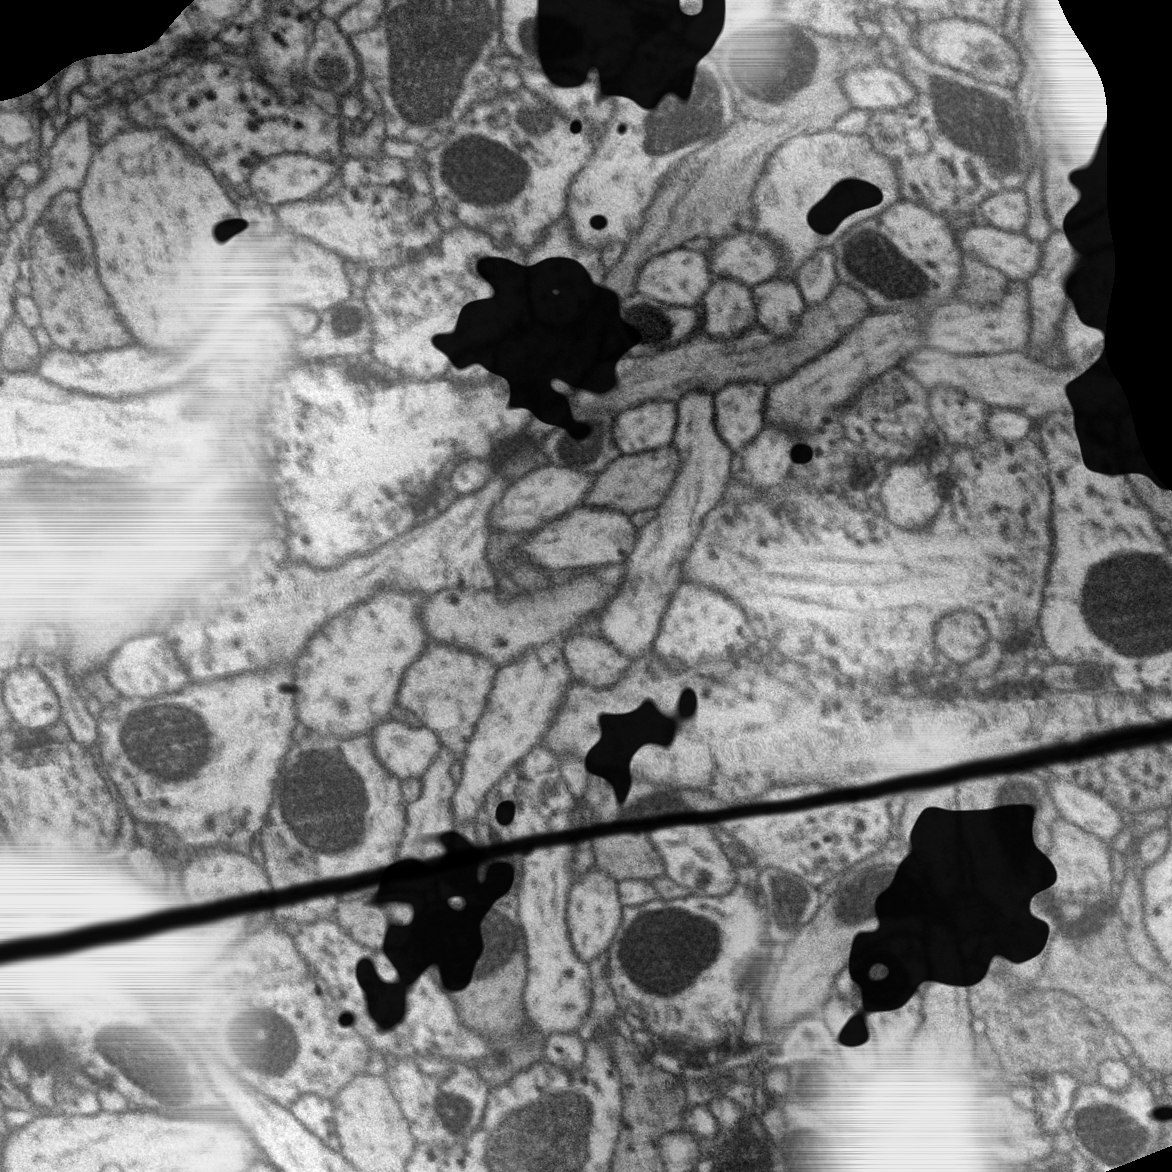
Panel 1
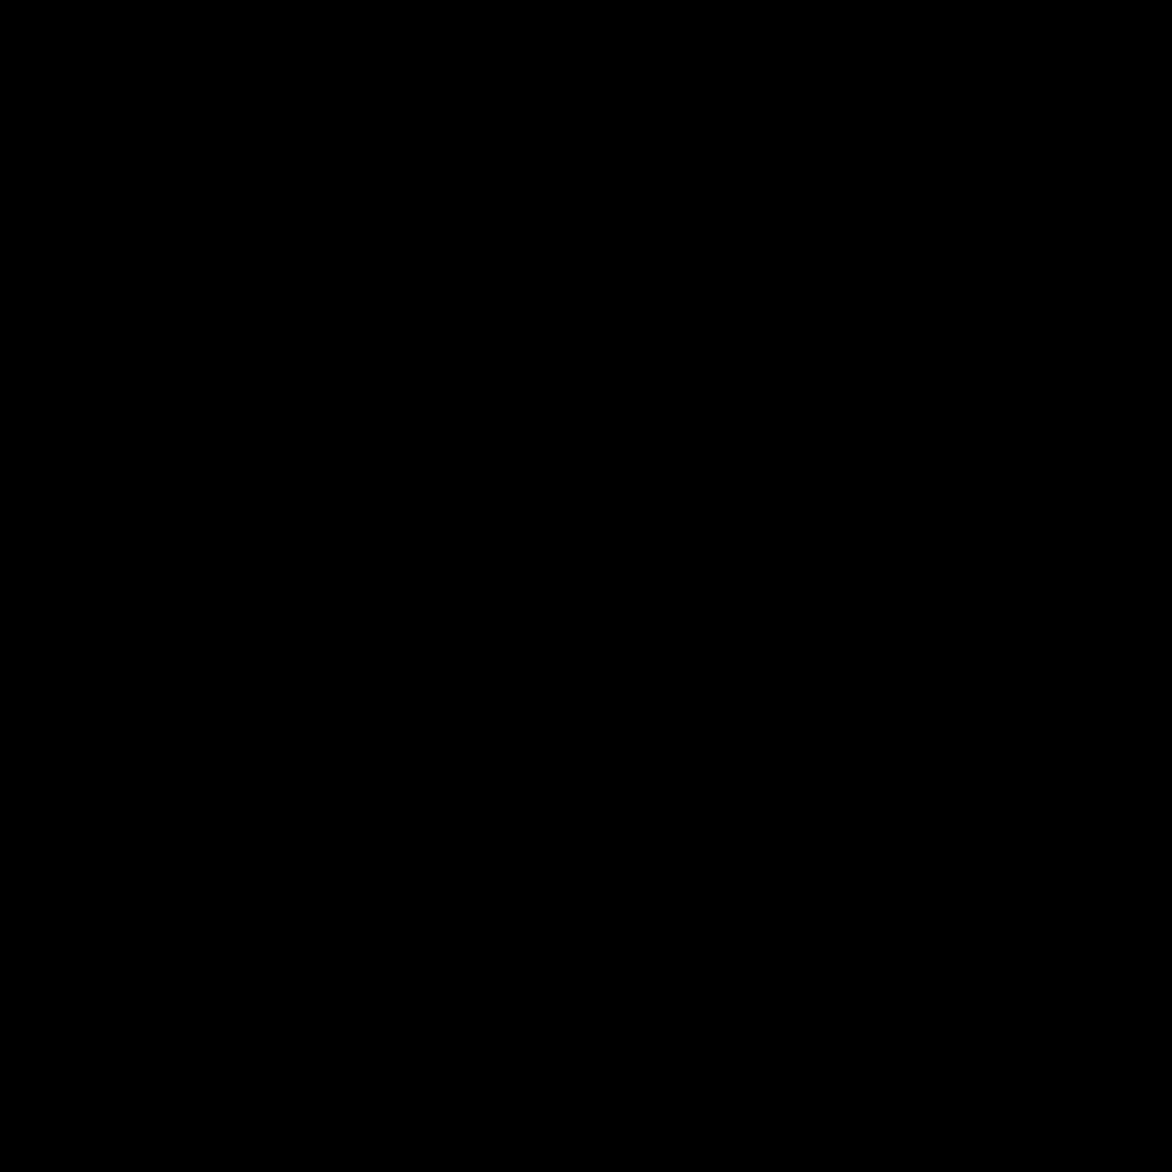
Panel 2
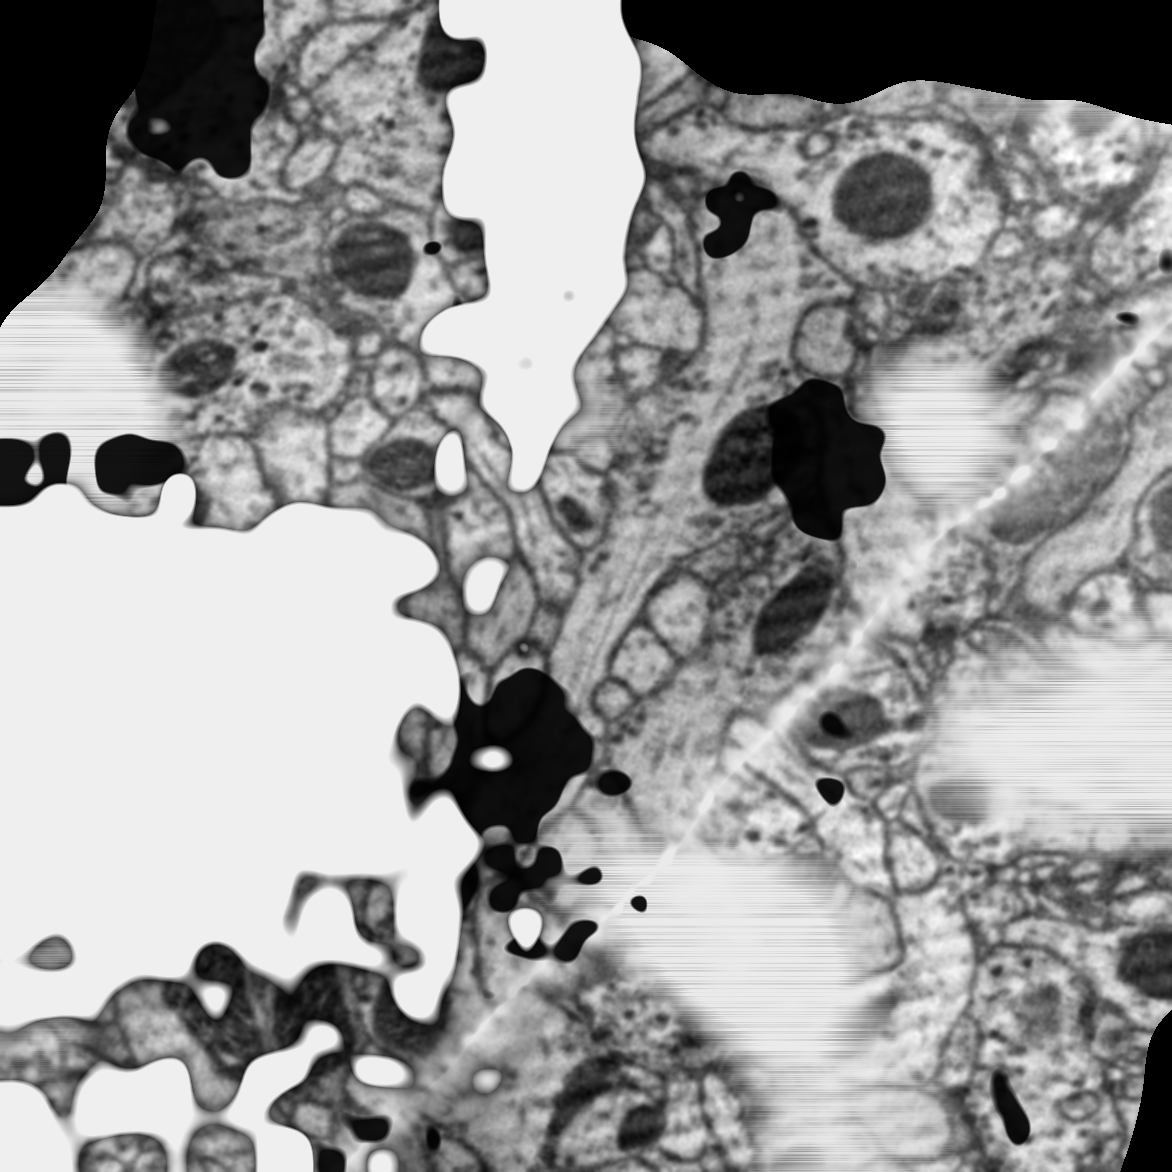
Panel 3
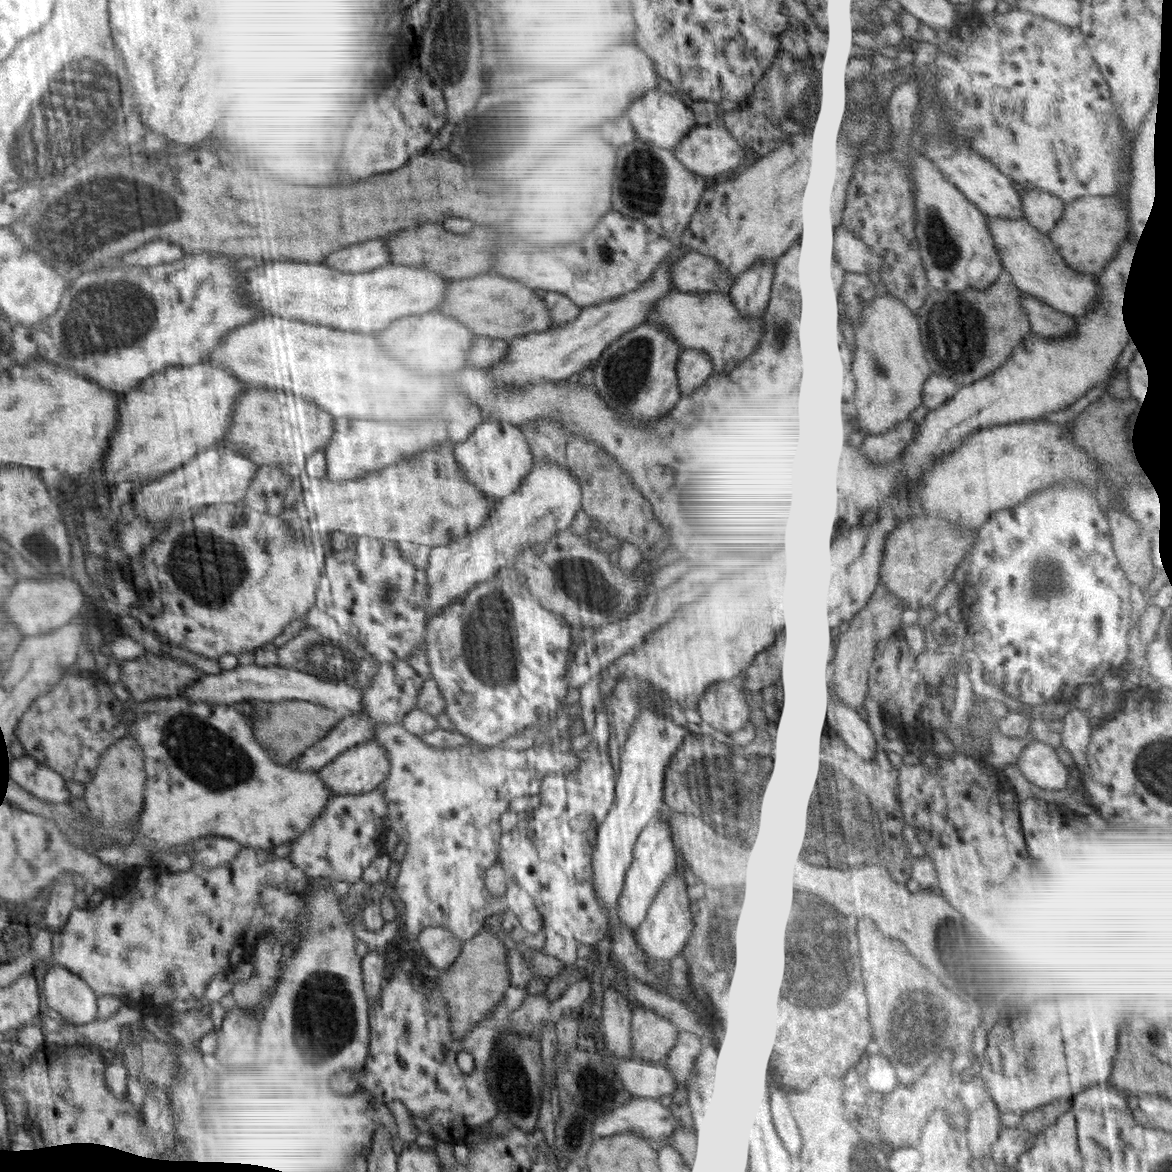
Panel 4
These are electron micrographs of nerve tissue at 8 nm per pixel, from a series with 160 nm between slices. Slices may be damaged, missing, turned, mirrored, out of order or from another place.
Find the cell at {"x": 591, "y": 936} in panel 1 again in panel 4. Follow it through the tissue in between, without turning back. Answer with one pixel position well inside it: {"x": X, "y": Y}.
{"x": 364, "y": 769}

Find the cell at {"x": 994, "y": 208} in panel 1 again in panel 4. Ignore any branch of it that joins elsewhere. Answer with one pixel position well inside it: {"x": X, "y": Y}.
{"x": 1042, "y": 210}

